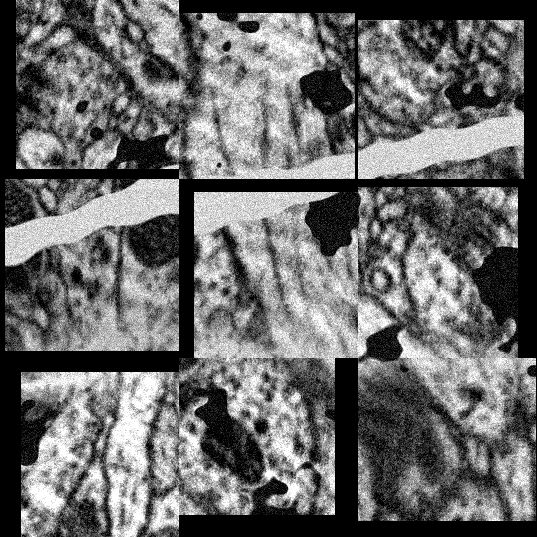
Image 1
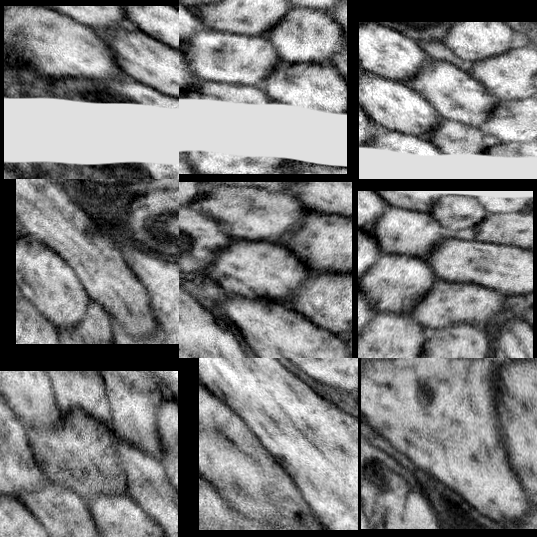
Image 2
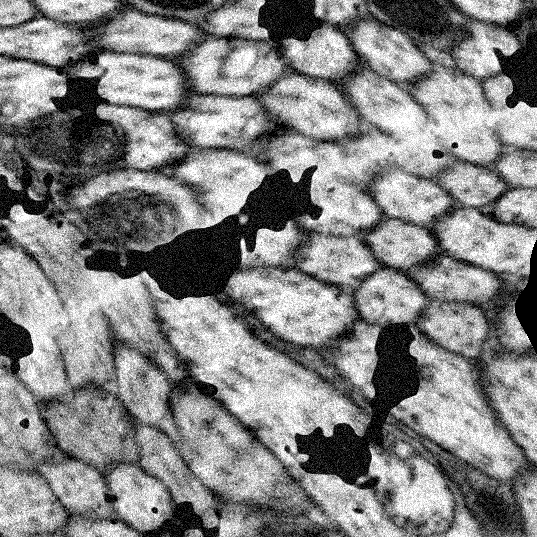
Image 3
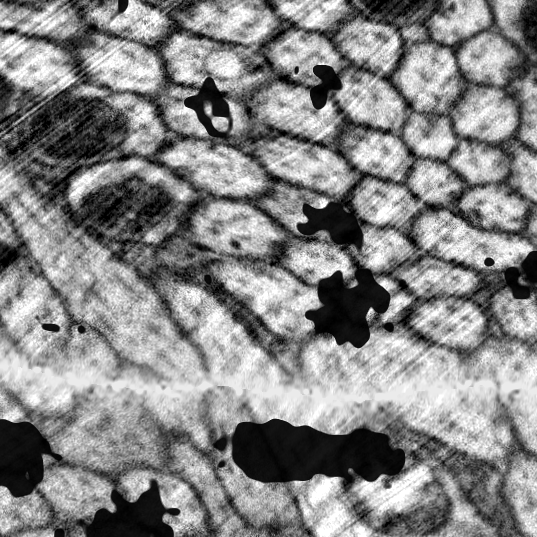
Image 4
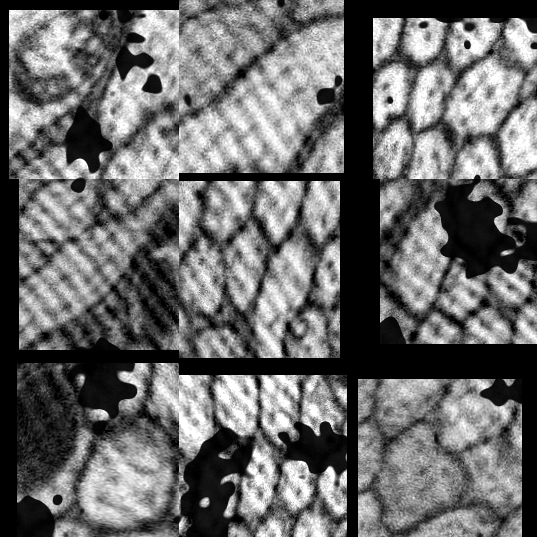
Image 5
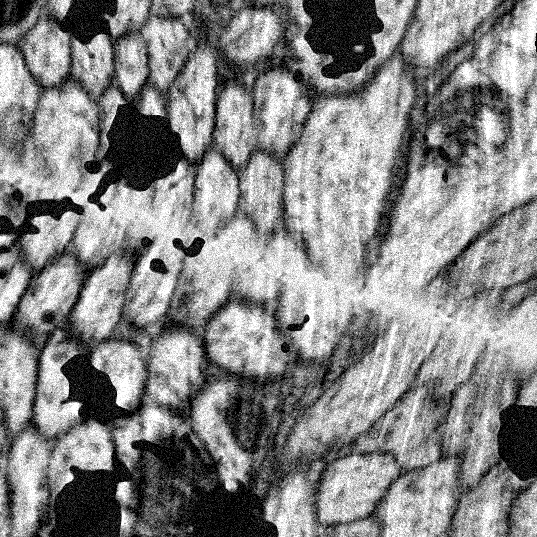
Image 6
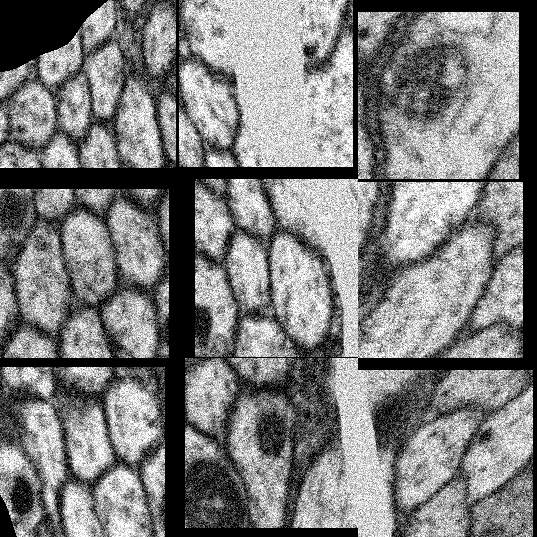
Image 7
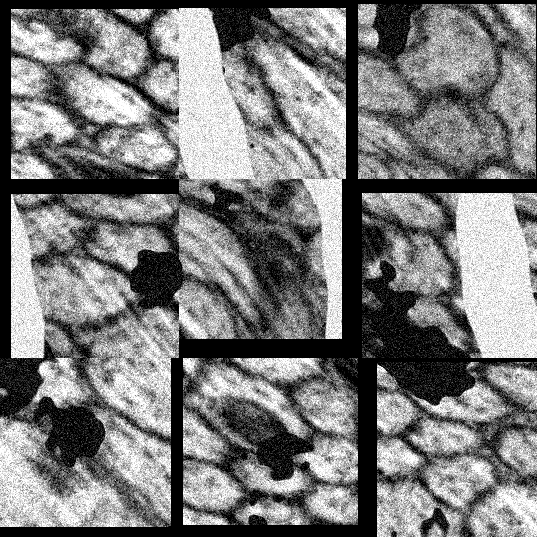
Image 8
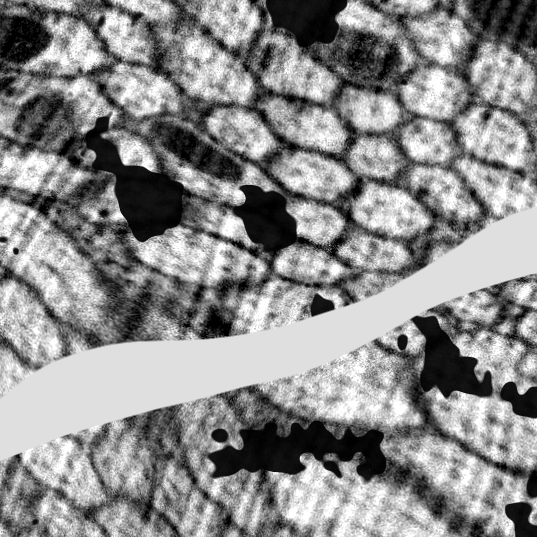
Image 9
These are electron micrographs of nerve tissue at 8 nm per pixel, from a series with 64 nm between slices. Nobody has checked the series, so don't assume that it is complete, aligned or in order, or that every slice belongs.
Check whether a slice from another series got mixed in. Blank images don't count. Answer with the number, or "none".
1

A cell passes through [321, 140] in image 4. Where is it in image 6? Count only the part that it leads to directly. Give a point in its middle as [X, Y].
[97, 311]

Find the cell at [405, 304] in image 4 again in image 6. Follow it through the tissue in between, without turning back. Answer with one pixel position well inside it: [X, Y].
[261, 187]

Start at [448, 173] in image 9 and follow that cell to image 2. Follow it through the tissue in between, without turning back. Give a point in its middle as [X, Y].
[519, 230]

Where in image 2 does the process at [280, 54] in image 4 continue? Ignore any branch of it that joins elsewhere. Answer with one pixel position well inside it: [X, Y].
[304, 36]

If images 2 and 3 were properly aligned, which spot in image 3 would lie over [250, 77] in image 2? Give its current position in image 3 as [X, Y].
[266, 89]

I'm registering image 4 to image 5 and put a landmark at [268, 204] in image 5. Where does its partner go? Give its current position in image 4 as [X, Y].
[374, 258]

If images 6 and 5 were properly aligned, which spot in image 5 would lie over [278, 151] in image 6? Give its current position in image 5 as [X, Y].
[209, 227]

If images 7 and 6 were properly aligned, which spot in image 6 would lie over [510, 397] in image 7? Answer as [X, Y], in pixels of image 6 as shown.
[434, 458]

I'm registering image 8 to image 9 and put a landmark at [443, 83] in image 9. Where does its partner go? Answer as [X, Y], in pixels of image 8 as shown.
[333, 449]

